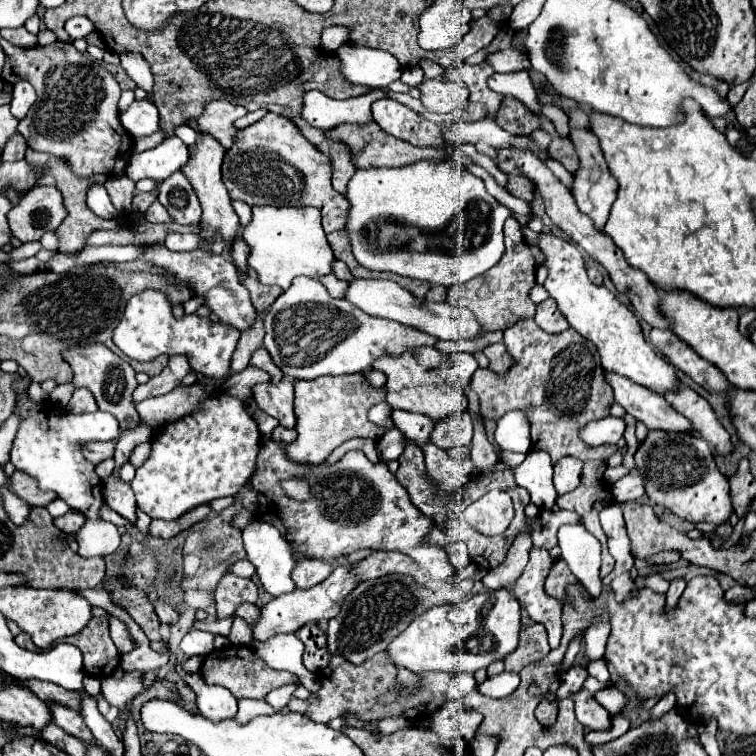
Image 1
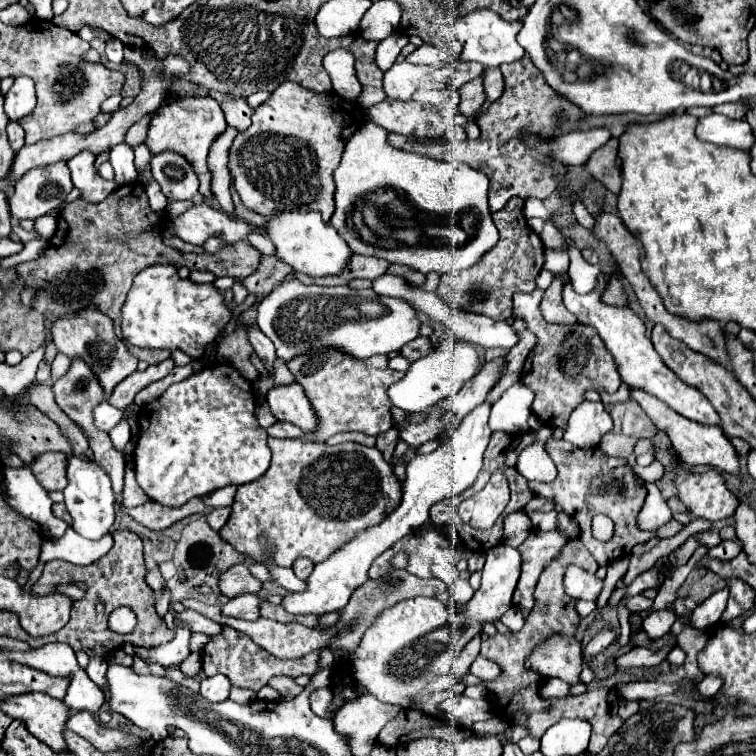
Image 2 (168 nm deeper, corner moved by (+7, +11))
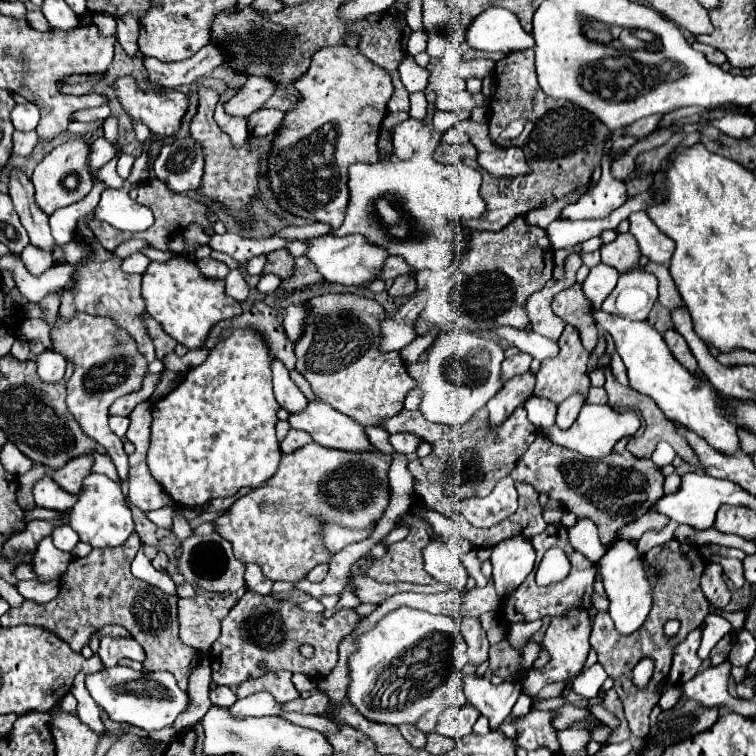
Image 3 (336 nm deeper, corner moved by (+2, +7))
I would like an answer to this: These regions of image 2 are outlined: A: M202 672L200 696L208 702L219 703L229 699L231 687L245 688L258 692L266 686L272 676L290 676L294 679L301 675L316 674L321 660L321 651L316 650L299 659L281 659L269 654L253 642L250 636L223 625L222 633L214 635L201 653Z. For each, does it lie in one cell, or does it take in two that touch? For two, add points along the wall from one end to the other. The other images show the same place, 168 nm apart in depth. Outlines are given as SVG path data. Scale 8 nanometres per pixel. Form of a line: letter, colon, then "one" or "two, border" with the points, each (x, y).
A: two, border (202, 677), (211, 676), (219, 672), (227, 677), (232, 686)

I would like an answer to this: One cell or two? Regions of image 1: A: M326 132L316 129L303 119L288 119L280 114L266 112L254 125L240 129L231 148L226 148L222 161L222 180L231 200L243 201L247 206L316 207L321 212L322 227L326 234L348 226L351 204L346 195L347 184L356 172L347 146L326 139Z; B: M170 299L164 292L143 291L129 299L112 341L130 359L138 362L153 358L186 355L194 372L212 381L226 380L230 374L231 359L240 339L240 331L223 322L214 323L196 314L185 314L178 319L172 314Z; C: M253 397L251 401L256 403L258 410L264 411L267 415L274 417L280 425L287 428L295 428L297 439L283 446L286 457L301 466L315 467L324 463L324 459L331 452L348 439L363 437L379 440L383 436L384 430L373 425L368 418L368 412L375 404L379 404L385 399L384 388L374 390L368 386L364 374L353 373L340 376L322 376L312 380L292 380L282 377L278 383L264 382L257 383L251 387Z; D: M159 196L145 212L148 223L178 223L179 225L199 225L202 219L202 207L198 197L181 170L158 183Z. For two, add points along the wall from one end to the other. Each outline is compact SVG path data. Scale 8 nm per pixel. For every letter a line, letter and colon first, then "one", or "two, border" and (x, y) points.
A: two, border (290, 120), (302, 136), (328, 159), (331, 185), (341, 195), (345, 196)
B: one
C: two, border (294, 380), (293, 404), (294, 427)
D: two, border (158, 199), (158, 202), (173, 221)

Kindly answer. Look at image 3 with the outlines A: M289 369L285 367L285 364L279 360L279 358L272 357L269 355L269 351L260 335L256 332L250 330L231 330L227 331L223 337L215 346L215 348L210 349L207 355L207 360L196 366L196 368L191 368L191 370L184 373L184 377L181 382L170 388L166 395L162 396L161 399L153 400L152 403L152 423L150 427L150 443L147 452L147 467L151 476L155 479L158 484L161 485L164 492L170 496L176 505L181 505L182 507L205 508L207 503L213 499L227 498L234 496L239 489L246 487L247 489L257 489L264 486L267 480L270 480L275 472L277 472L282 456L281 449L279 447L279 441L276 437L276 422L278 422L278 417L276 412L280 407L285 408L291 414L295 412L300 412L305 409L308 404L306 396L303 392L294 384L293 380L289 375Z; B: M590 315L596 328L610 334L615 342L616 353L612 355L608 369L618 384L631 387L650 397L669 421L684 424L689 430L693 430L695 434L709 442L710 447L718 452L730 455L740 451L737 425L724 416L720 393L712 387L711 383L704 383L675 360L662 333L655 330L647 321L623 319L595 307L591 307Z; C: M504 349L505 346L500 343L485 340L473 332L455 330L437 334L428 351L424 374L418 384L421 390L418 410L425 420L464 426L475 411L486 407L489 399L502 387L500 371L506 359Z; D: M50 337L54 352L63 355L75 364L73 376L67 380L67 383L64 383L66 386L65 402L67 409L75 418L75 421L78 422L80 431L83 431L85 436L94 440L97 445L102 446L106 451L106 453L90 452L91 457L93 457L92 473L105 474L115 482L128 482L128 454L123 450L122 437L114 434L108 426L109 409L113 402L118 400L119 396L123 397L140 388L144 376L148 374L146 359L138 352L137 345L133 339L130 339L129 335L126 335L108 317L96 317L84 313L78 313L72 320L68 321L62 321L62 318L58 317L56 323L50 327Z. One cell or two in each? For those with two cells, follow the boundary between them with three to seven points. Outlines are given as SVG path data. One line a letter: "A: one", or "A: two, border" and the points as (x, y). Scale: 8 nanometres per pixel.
A: two, border (272, 357), (269, 363), (272, 392), (280, 406)
B: two, border (617, 352), (624, 363), (630, 386)
C: one
D: two, border (106, 452), (115, 466), (117, 477), (120, 481)

